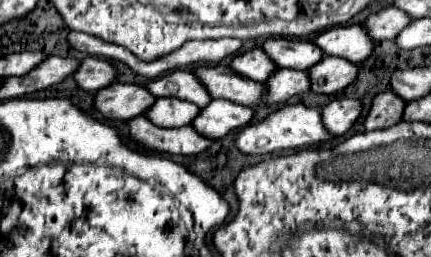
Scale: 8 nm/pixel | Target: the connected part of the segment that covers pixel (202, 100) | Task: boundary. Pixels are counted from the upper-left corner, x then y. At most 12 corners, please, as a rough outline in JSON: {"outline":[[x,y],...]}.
{"outline":[[189,71],[153,79],[145,87],[157,97],[185,99],[199,107],[209,91]]}

